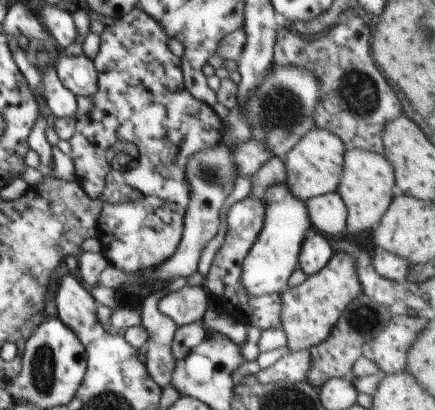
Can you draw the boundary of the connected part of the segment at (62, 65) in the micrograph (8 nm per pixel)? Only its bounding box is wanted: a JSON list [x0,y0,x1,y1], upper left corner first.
[53,54,99,97]

